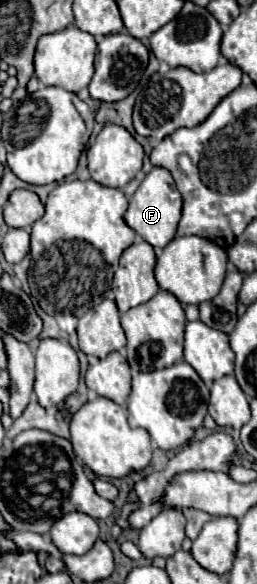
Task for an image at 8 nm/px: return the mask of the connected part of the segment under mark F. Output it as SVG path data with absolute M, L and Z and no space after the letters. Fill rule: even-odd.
M156 166L146 174L140 188L134 192L130 206L124 214L124 220L148 244L152 244L154 248L164 248L176 236L176 226L180 222L180 216L182 216L182 196L174 184L174 178L166 168Z

